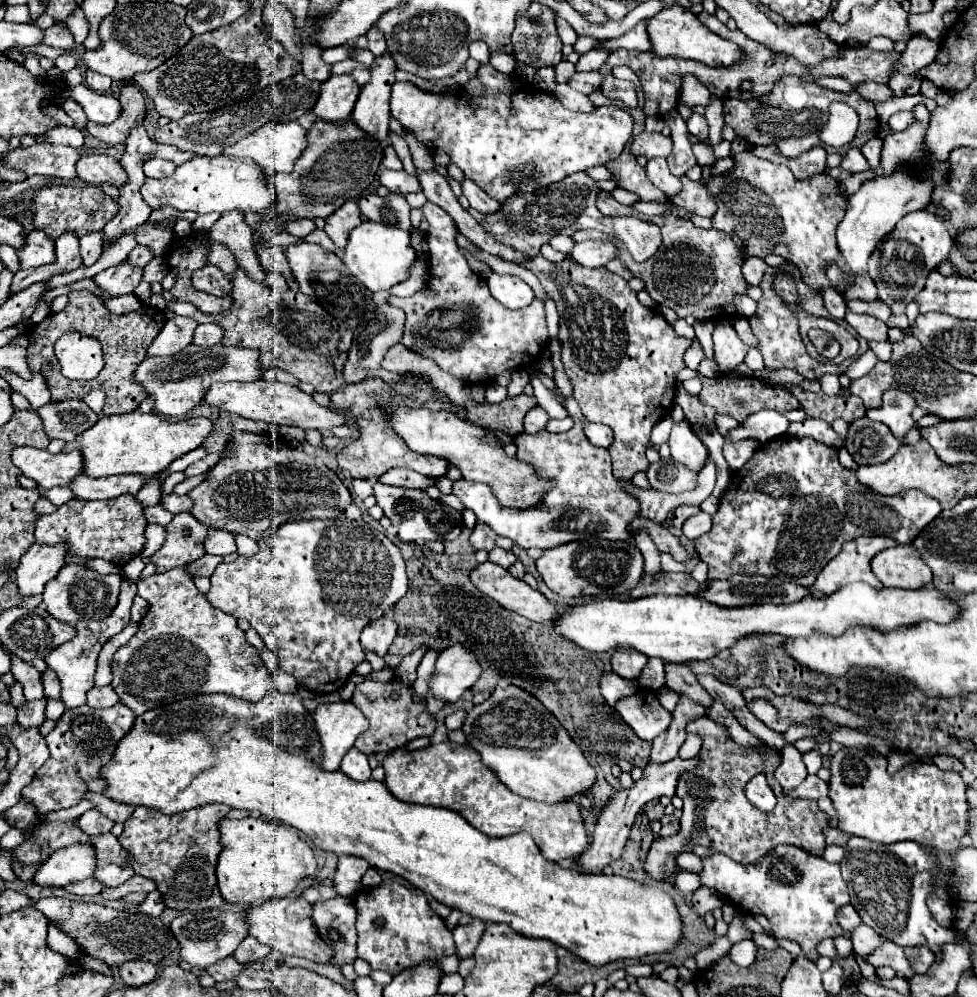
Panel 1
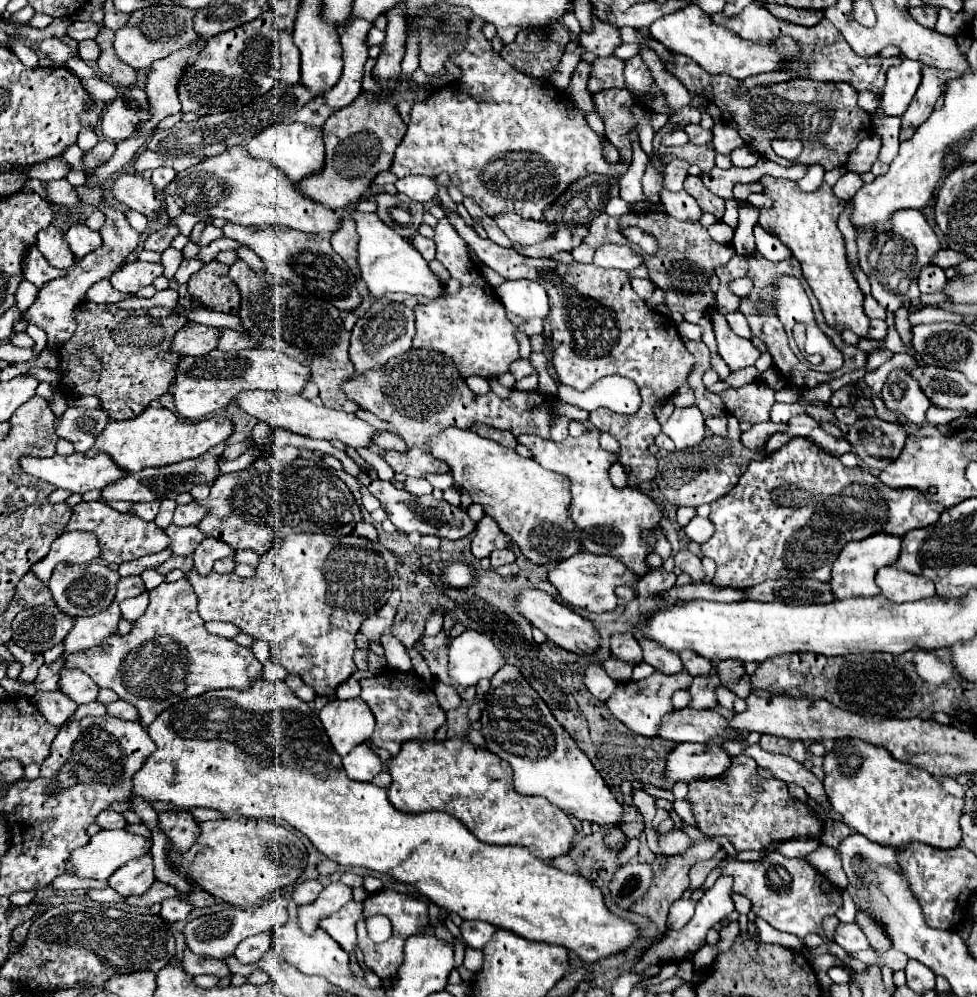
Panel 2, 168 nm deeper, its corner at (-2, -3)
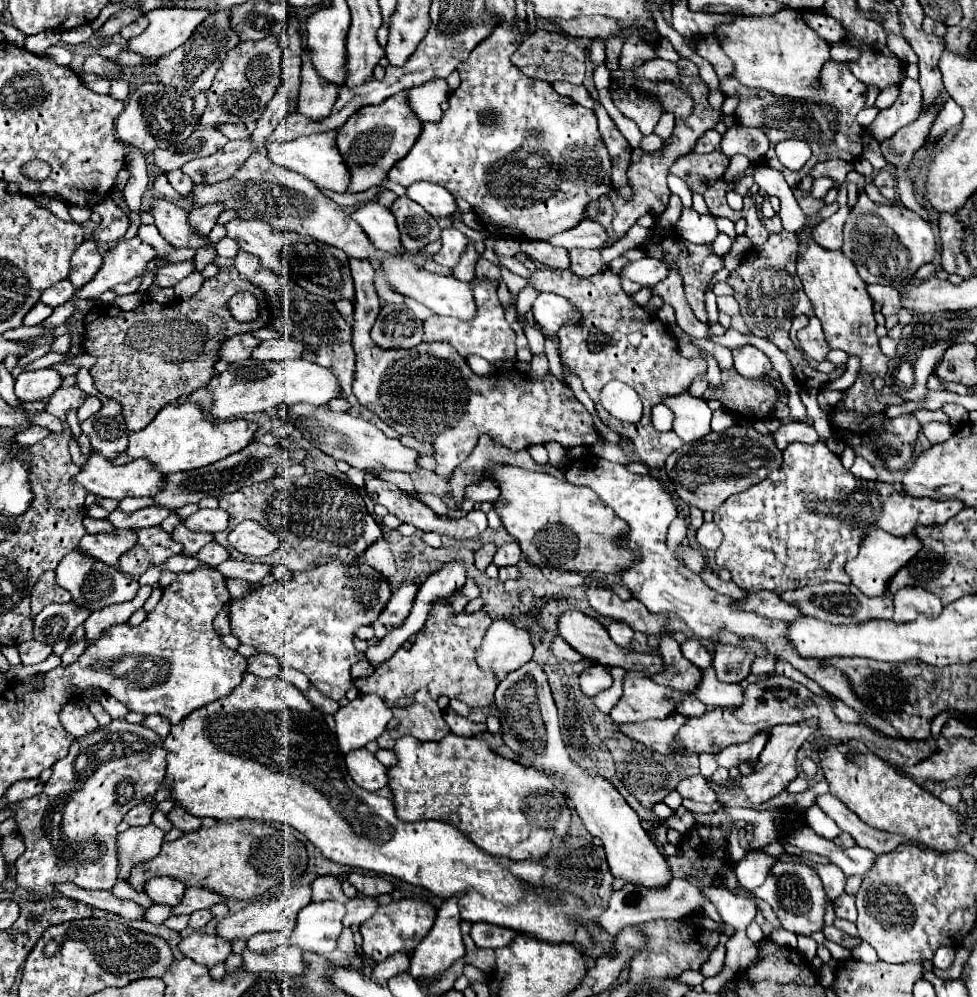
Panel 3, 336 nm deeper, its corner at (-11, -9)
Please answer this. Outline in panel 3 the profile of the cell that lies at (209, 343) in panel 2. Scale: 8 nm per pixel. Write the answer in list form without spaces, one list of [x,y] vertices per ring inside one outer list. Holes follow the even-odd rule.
[[[249,333],[227,337],[219,347],[219,361],[223,363],[235,363],[251,357],[251,351],[259,345],[257,339],[253,339]]]

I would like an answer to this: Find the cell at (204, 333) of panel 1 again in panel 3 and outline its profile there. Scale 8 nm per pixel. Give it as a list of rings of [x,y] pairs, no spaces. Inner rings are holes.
[[[271,339],[271,341],[261,341],[259,347],[251,353],[253,359],[273,359],[273,361],[283,361],[283,359],[299,359],[303,353],[303,343],[295,339]]]

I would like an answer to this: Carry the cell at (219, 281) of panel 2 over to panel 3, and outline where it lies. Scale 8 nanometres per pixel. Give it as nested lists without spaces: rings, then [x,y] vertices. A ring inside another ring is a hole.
[[[223,267],[215,277],[205,279],[201,289],[185,301],[163,305],[147,301],[131,311],[97,303],[85,315],[85,337],[81,347],[97,359],[91,367],[97,391],[123,407],[123,419],[129,431],[139,431],[147,427],[165,405],[211,381],[215,375],[213,365],[217,361],[217,347],[223,339],[265,327],[267,321],[269,315],[261,289],[241,279],[235,267]],[[243,291],[259,297],[261,305],[261,315],[249,323],[237,321],[227,305],[235,293]]]

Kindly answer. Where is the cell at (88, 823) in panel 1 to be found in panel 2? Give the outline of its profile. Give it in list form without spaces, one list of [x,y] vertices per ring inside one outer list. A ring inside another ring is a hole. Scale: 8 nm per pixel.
[[[106,809],[98,815],[98,821],[96,821],[102,829],[120,829],[120,827],[126,827],[126,819],[122,813],[118,811],[112,811],[112,809]]]

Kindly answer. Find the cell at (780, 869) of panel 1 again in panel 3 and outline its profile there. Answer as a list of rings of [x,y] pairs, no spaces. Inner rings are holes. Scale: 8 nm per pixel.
[[[777,861],[765,883],[761,887],[757,887],[753,891],[753,895],[761,897],[763,901],[767,901],[771,905],[771,909],[775,911],[777,919],[781,921],[781,925],[795,933],[795,935],[811,935],[815,931],[823,931],[825,923],[823,923],[823,915],[825,915],[825,905],[827,905],[827,895],[823,891],[821,879],[817,877],[817,873],[801,863],[781,863]]]

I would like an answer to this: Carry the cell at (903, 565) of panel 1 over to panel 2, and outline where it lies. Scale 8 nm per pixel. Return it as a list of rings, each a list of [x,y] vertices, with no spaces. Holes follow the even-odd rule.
[[[894,565],[880,569],[876,583],[882,595],[892,603],[906,603],[906,601],[920,601],[936,595],[934,583],[926,581],[912,573],[902,573]]]

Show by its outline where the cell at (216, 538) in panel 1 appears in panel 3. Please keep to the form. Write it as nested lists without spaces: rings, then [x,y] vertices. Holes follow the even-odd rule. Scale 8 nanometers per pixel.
[[[211,541],[207,547],[203,547],[197,555],[197,559],[201,559],[203,563],[207,563],[209,567],[217,567],[219,563],[223,563],[225,559],[229,559],[229,551],[225,547],[221,547],[217,541]]]

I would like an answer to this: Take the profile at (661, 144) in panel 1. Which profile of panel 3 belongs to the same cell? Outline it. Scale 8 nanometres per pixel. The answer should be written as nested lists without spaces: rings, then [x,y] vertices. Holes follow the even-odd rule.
[[[719,149],[707,155],[693,151],[681,158],[670,168],[670,173],[681,177],[689,187],[697,187],[697,193],[705,193],[711,183],[717,183],[729,165],[729,159]]]

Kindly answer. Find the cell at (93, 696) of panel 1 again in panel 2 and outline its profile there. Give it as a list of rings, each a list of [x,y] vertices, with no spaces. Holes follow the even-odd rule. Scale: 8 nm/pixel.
[[[122,699],[108,705],[108,715],[114,715],[114,717],[124,719],[124,721],[138,721],[138,709]]]

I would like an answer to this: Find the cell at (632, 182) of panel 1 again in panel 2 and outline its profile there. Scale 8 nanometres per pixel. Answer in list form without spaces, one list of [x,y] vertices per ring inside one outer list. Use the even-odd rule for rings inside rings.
[[[609,89],[593,95],[598,115],[602,117],[605,135],[614,147],[618,147],[622,161],[630,161],[632,157],[632,137],[634,123],[630,117],[630,107],[635,99],[626,89]]]

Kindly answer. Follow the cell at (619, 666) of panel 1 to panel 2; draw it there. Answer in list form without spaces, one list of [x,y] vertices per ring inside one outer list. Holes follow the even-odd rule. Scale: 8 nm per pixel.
[[[630,631],[612,633],[610,635],[610,649],[616,657],[620,657],[624,661],[634,661],[634,659],[640,661],[642,659],[642,649]]]

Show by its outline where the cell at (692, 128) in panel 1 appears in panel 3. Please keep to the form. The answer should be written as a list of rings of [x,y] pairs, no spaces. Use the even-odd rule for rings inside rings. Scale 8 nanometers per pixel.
[[[711,129],[711,131],[707,131],[699,137],[699,141],[695,145],[695,151],[697,153],[711,153],[719,147],[719,143],[721,143],[721,135],[715,129]]]

